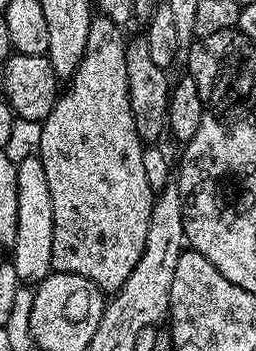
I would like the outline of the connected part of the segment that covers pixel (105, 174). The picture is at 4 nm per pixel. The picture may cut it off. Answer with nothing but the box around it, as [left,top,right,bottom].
[36,17,156,292]

